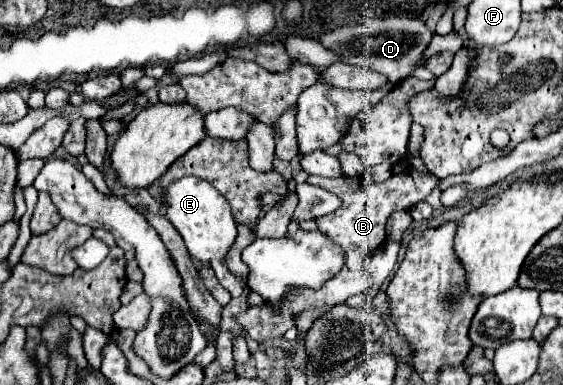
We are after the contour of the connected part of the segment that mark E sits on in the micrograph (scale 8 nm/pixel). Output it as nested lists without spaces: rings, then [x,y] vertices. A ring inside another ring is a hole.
[[[185,176],[177,182],[173,182],[165,190],[165,204],[169,206],[167,218],[177,228],[177,232],[183,236],[187,252],[193,258],[197,258],[199,262],[209,264],[215,270],[219,284],[225,290],[229,290],[231,296],[241,296],[243,288],[245,288],[245,280],[235,276],[225,264],[225,256],[229,254],[229,250],[237,238],[237,220],[231,214],[229,202],[225,202],[225,198],[209,182],[205,182],[197,176]]]

